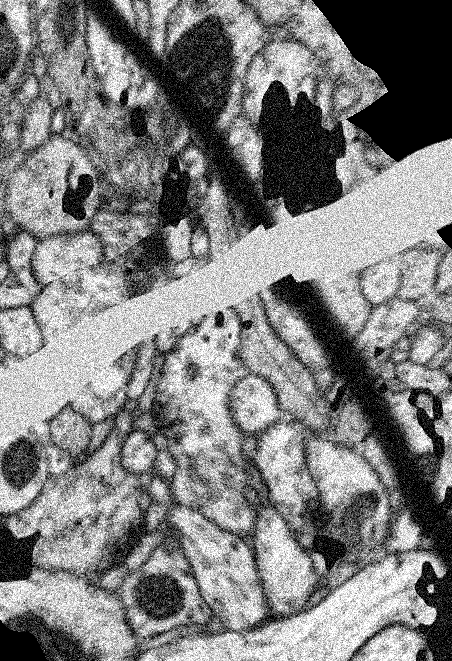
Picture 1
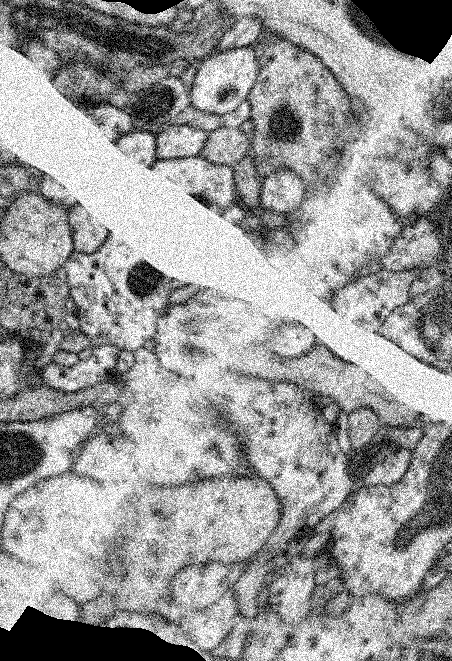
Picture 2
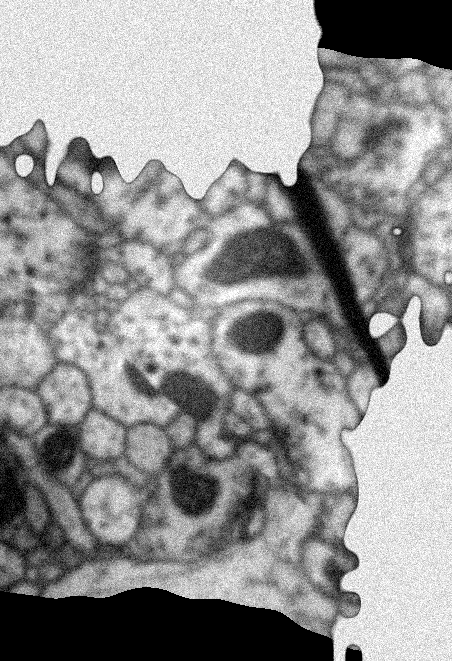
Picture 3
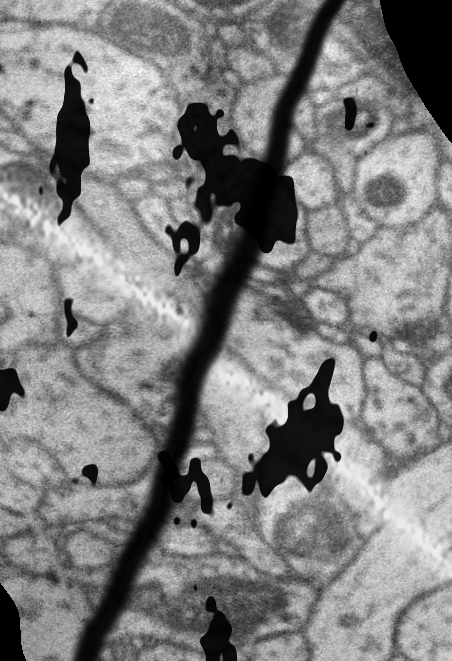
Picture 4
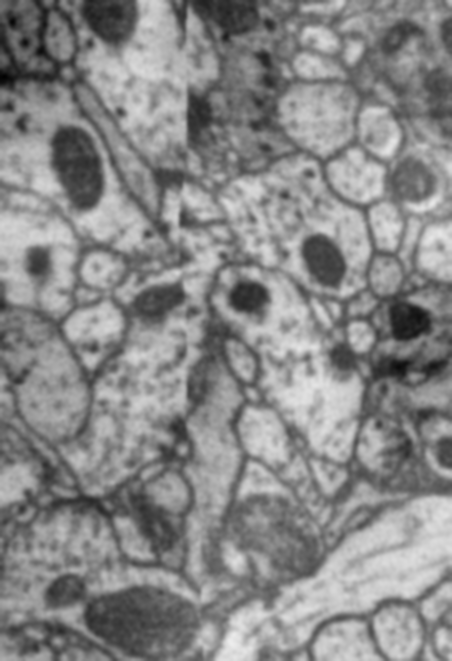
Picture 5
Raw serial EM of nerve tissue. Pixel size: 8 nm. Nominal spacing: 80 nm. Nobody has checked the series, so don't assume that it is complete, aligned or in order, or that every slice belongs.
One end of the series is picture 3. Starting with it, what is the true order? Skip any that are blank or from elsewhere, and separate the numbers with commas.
3, 5, 2, 4, 1

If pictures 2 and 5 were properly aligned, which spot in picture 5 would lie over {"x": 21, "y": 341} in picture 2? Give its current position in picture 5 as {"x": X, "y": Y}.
{"x": 194, "y": 110}

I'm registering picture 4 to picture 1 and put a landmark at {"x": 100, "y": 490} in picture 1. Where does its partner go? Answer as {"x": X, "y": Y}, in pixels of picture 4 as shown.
{"x": 369, "y": 288}

